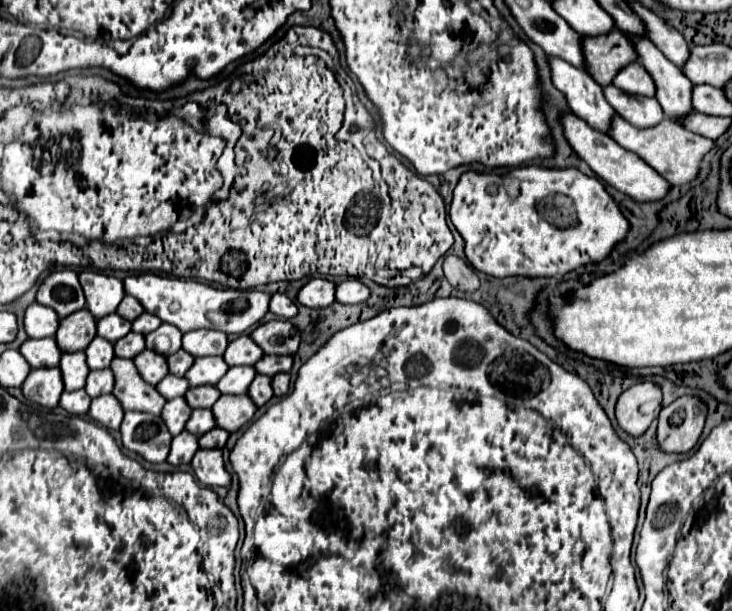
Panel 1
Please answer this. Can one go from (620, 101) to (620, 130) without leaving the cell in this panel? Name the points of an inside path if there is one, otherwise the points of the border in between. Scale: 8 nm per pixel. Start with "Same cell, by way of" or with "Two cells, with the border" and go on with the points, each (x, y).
Two cells, with the border (616, 114), (620, 115), (631, 125), (641, 129), (655, 127), (655, 125), (662, 123), (663, 119), (666, 118)

